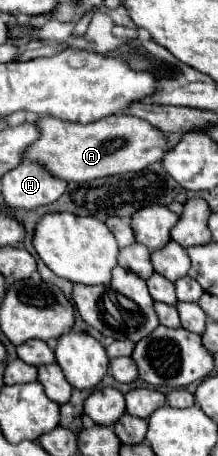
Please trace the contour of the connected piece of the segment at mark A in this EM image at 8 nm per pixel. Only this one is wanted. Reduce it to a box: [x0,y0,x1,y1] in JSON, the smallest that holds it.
[26,115,170,183]

